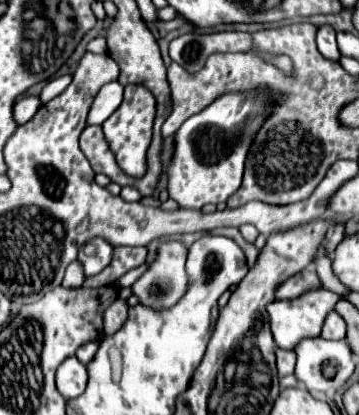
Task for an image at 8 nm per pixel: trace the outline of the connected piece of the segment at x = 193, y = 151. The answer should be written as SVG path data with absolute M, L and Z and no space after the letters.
M263 91L247 95L233 93L219 97L201 113L189 117L173 135L175 151L167 171L169 197L183 209L201 209L207 203L227 201L241 185L243 165L249 145L259 131L259 125L269 113L271 99Z

